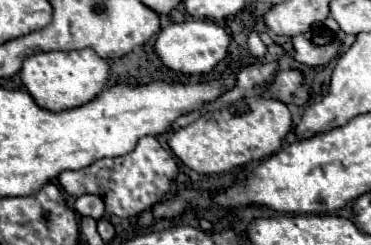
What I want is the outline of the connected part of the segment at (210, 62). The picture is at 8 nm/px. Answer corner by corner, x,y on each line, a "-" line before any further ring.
200,19
200,21
172,23
166,29
162,29
160,35
156,35
154,51
168,69
188,75
204,75
210,73
226,57
228,45
230,45
230,35
224,29
220,29
212,21

